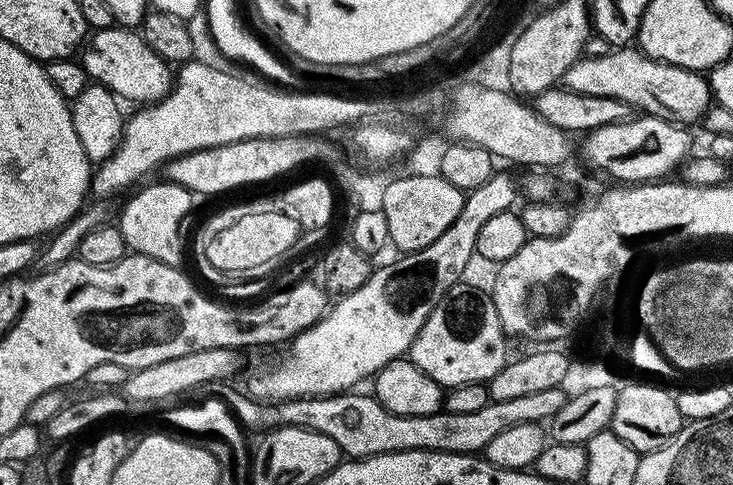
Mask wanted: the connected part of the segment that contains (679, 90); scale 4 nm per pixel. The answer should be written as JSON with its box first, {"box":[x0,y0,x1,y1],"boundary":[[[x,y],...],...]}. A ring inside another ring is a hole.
{"box":[563,46,713,126],"boundary":[[[620,46],[610,50],[602,58],[584,56],[566,70],[563,87],[578,94],[594,94],[602,98],[614,98],[627,104],[629,109],[639,110],[649,116],[662,116],[684,126],[703,121],[713,103],[712,89],[701,73],[676,64],[663,64],[645,56],[632,46]]]}

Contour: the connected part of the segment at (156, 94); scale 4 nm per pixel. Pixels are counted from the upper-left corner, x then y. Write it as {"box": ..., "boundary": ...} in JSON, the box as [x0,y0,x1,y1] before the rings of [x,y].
{"box":[78,26,174,106],"boundary":[[[113,26],[106,29],[95,30],[85,39],[78,52],[80,65],[86,70],[89,81],[100,84],[112,91],[112,95],[121,101],[136,104],[132,106],[147,106],[161,100],[165,94],[172,89],[174,83],[174,72],[168,63],[165,62],[140,36],[139,31],[128,26]]]}

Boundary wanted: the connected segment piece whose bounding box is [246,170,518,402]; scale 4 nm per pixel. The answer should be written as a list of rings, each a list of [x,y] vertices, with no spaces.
[[[500,170],[489,180],[482,182],[478,190],[467,193],[458,218],[450,222],[442,238],[430,242],[430,246],[422,250],[401,255],[399,257],[401,260],[396,260],[385,268],[377,267],[360,289],[341,295],[337,299],[337,304],[335,301],[317,324],[310,326],[291,341],[289,348],[292,349],[289,350],[288,357],[277,368],[272,368],[269,372],[260,372],[257,376],[249,378],[248,388],[246,387],[247,395],[261,402],[297,400],[299,396],[335,396],[360,386],[356,384],[362,383],[367,376],[375,377],[383,373],[391,360],[401,359],[411,349],[418,330],[422,330],[426,318],[430,318],[437,302],[453,286],[461,283],[463,276],[460,275],[467,270],[468,263],[476,256],[476,243],[482,226],[486,226],[486,222],[490,222],[494,214],[509,211],[516,200],[516,192],[518,196],[518,180],[516,182],[510,173]]]

